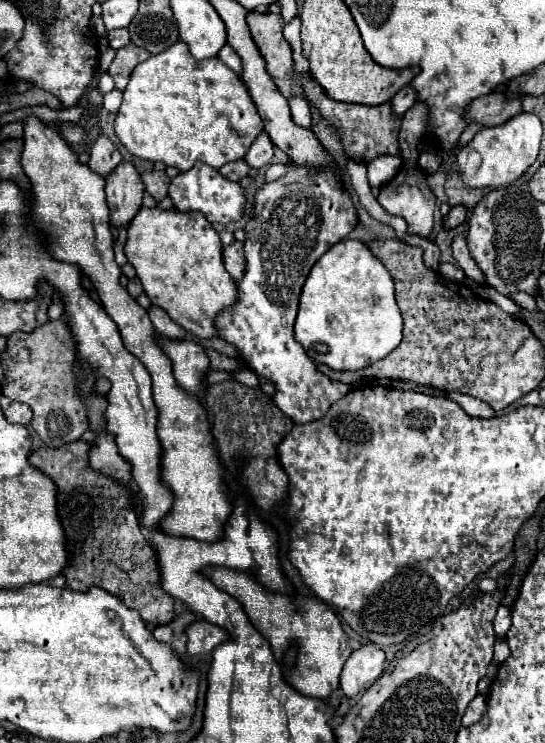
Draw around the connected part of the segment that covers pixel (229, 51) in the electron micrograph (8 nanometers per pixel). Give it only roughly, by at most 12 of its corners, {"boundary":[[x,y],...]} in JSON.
{"boundary":[[230,44],[220,50],[220,58],[228,68],[242,76],[242,60]]}

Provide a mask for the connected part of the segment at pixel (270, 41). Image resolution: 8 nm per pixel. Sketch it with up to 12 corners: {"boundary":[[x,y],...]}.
{"boundary":[[278,14],[246,24],[272,78],[292,78],[292,50]]}

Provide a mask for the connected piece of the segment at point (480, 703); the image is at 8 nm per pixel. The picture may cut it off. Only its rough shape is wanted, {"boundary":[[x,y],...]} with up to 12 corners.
{"boundary":[[478,694],[466,708],[462,726],[476,724],[484,714],[484,696]]}

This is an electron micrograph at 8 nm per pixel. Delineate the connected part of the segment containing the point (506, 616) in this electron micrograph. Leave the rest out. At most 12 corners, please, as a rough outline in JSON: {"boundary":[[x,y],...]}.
{"boundary":[[500,606],[494,618],[496,636],[504,638],[510,628],[510,610]]}

